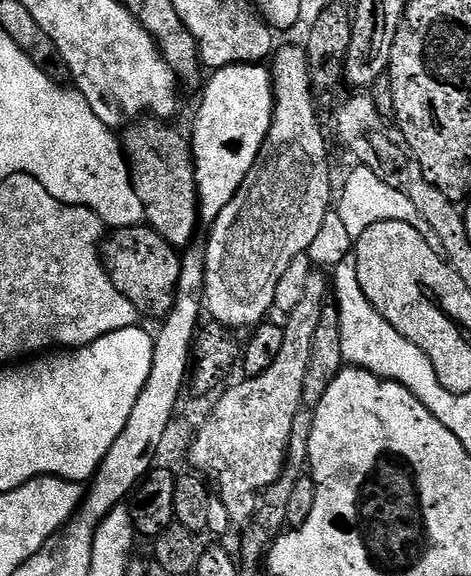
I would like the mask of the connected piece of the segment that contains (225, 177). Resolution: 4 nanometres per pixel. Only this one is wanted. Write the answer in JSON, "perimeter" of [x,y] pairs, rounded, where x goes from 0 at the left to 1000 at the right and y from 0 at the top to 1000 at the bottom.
{"perimeter":[[[510,109],[503,116],[469,116],[448,125],[450,139],[435,142],[433,167],[425,172],[425,188],[416,193],[416,215],[408,220],[403,247],[408,276],[416,283],[416,326],[425,344],[425,378],[448,391],[488,356],[488,349],[505,335],[514,314],[531,300],[565,238],[573,231],[577,198],[582,196],[582,161],[577,160],[577,127],[567,115]]]}

